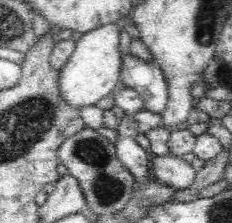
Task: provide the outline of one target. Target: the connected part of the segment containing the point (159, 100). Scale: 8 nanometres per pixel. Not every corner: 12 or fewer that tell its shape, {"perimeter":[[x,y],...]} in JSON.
{"perimeter":[[122,53],[119,79],[162,117],[167,80],[155,63]]}

